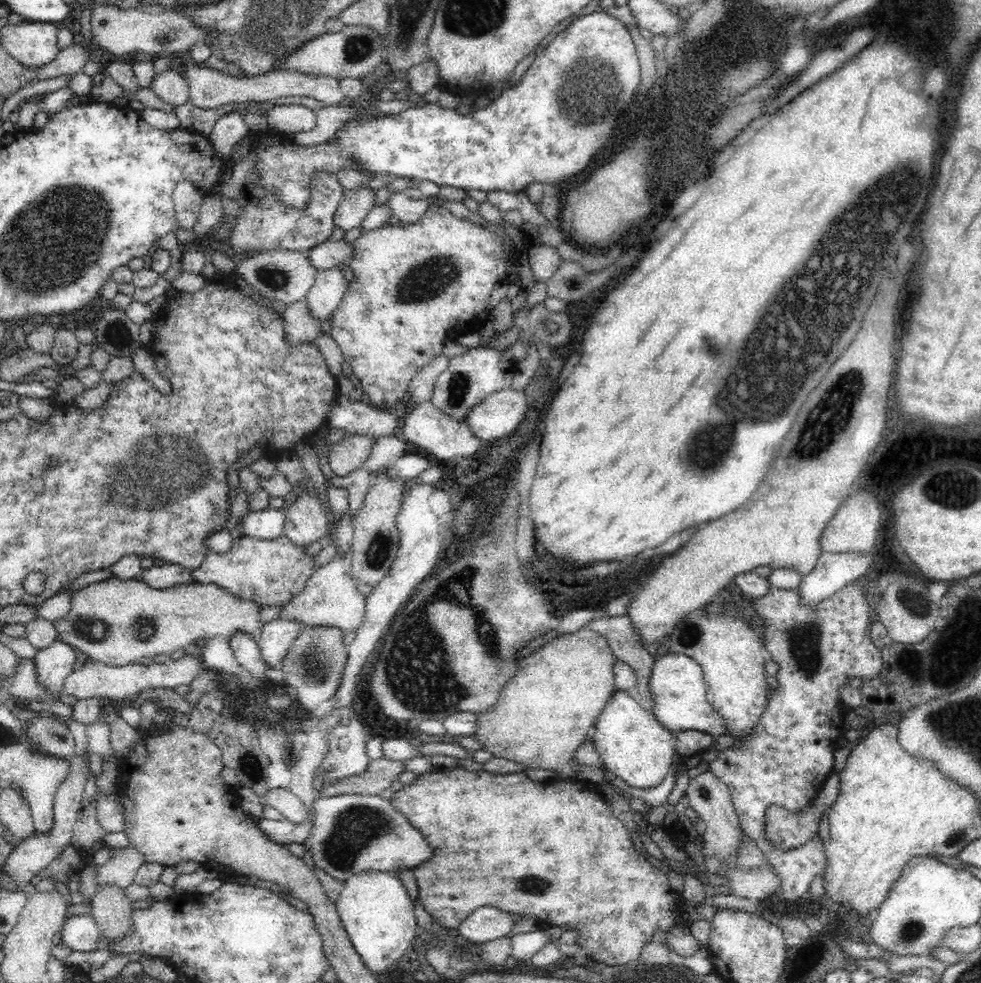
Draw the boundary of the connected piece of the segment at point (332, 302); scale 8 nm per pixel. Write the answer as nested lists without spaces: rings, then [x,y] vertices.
[[[340,267],[318,271],[312,290],[305,298],[312,317],[321,325],[331,321],[334,318],[334,312],[337,312],[344,299],[346,288],[348,288],[348,281],[344,279],[344,273]]]

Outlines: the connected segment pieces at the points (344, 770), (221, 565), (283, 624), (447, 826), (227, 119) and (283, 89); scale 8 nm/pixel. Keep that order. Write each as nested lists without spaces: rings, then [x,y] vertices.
[[[335,726],[329,732],[329,749],[316,776],[322,777],[325,769],[334,769],[330,776],[326,774],[326,783],[332,783],[344,777],[363,774],[370,761],[364,753],[367,741],[364,734],[364,730],[356,730],[352,726]]]
[[[282,534],[274,540],[254,537],[232,539],[228,552],[208,551],[198,568],[190,569],[193,583],[216,584],[244,600],[254,600],[261,606],[285,605],[306,586],[314,572],[314,556],[304,554],[302,547],[292,544]]]
[[[282,617],[266,623],[257,642],[265,663],[274,667],[278,660],[282,660],[304,627],[299,620],[286,620]]]
[[[456,767],[453,770],[431,771],[418,775],[412,784],[404,785],[388,801],[399,814],[406,818],[408,823],[412,824],[414,829],[418,829],[421,836],[428,842],[430,851],[432,851],[432,856],[428,860],[424,860],[420,866],[412,866],[408,869],[412,871],[416,887],[418,887],[418,900],[420,900],[428,915],[432,917],[432,924],[438,931],[454,933],[459,924],[468,918],[472,912],[476,912],[478,908],[492,906],[504,912],[509,918],[513,916],[519,916],[520,919],[521,917],[537,918],[536,922],[541,927],[545,925],[560,926],[564,931],[578,930],[580,933],[577,940],[578,944],[590,949],[594,960],[600,960],[600,962],[610,964],[610,966],[620,964],[632,966],[638,960],[642,947],[652,938],[656,928],[666,930],[666,928],[673,926],[672,912],[674,912],[674,906],[683,902],[681,893],[671,890],[671,880],[668,874],[658,870],[658,868],[654,870],[654,866],[634,850],[626,827],[616,816],[612,815],[609,808],[610,804],[605,802],[597,786],[589,783],[572,780],[572,782],[560,781],[553,786],[544,786],[532,781],[524,772],[500,775],[497,773],[488,774],[483,769],[479,772],[468,772],[468,770]]]
[[[240,112],[224,113],[214,122],[209,141],[223,156],[228,156],[232,152],[232,146],[240,142],[249,132],[249,126],[243,119]]]
[[[184,65],[184,76],[188,83],[189,98],[196,107],[201,109],[214,109],[223,104],[244,102],[270,102],[284,96],[310,97],[326,106],[335,106],[342,103],[338,79],[332,77],[312,77],[290,71],[268,71],[264,74],[251,77],[233,77],[214,68],[200,65]]]

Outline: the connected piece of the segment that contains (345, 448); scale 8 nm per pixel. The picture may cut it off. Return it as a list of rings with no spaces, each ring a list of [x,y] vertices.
[[[347,436],[339,444],[330,448],[328,462],[330,471],[338,477],[353,473],[370,456],[374,438],[365,436]]]

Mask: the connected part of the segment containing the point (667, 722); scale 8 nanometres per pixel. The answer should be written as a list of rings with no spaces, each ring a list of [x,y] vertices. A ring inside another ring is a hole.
[[[668,653],[652,664],[648,680],[650,700],[648,711],[652,713],[658,725],[674,734],[676,731],[696,730],[718,737],[724,732],[722,717],[710,707],[706,699],[704,673],[700,665],[686,655]]]

